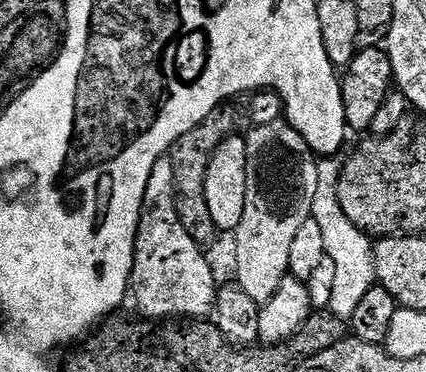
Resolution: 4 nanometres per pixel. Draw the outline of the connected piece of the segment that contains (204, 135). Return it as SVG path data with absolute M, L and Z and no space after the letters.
M235 97L226 100L196 129L188 129L184 137L180 137L168 152L172 161L172 169L176 172L176 213L180 213L180 225L184 225L188 237L196 241L196 245L203 249L210 249L214 238L220 235L216 221L212 221L212 213L208 209L208 197L204 197L204 177L208 177L208 161L212 161L212 153L220 146L229 135L245 136L255 126L254 103L250 97Z

